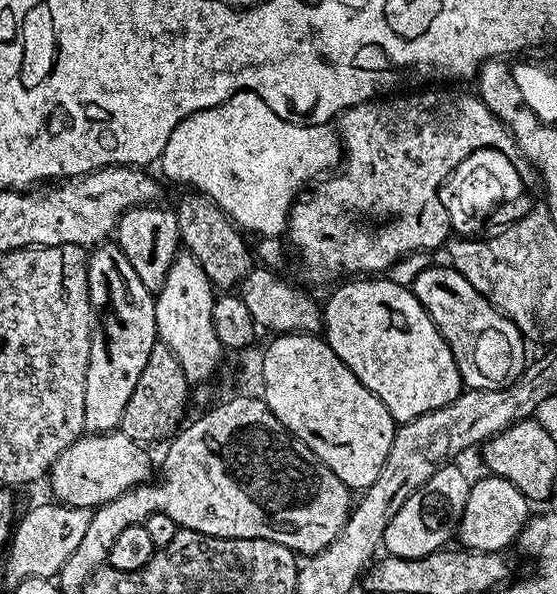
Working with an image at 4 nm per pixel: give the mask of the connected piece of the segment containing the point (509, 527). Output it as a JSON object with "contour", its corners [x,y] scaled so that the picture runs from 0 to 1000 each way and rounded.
{"contour":[[[867,798],[867,806],[853,805],[844,816],[844,835],[840,837],[840,850],[829,865],[829,875],[822,879],[819,907],[838,928],[899,928],[910,926],[908,919],[921,916],[937,887],[944,882],[944,875],[955,865],[953,842],[941,837],[941,830],[934,830],[934,823],[926,823],[926,816],[919,816],[919,810],[903,806],[899,800]]]}

